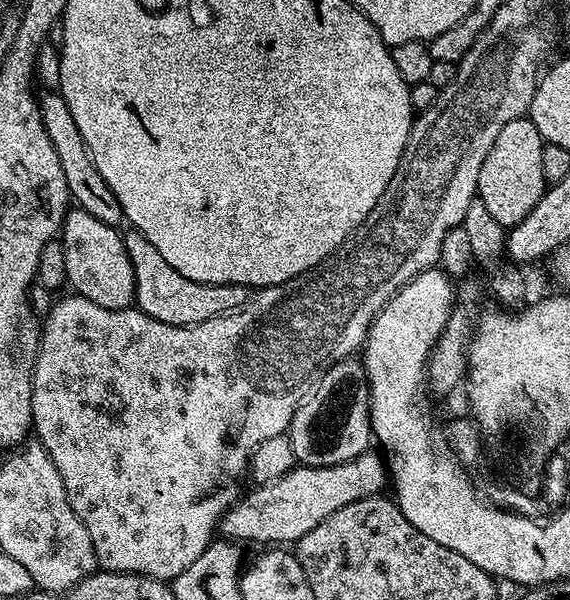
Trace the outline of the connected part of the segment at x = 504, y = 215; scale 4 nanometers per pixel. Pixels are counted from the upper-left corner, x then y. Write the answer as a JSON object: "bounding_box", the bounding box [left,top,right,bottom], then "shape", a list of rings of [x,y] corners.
{"bounding_box":[476,118,546,229],"shape":[[[531,118],[515,119],[505,125],[502,133],[494,137],[494,145],[490,145],[490,153],[486,153],[486,161],[482,161],[482,169],[478,173],[476,193],[487,212],[505,229],[517,227],[524,218],[538,205],[544,196],[546,184],[542,173],[542,149],[544,138],[532,123]]]}

